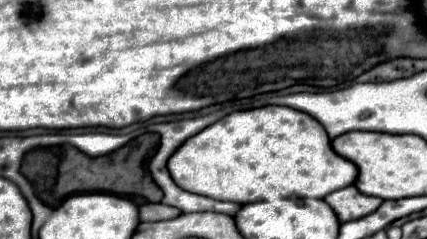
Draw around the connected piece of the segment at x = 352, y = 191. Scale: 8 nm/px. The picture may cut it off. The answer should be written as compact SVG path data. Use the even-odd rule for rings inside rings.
M348 186L338 192L332 192L324 200L334 208L340 222L350 222L350 220L358 220L362 216L368 216L374 210L378 210L378 206L382 204L380 198L366 196L366 194L358 192L356 186Z

